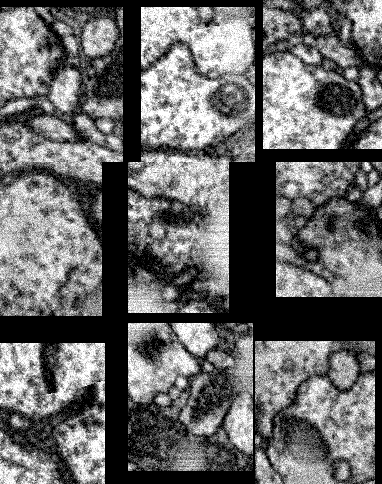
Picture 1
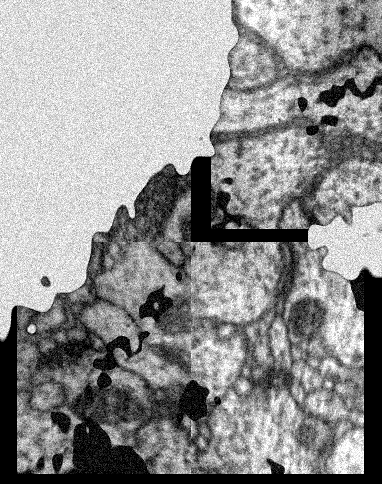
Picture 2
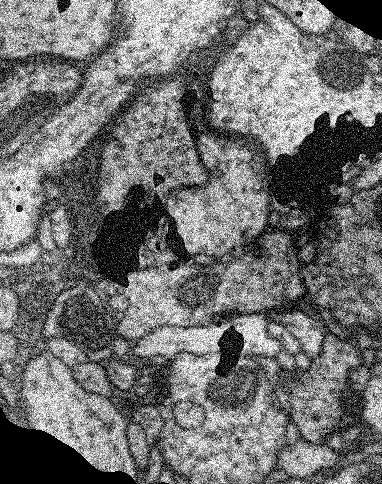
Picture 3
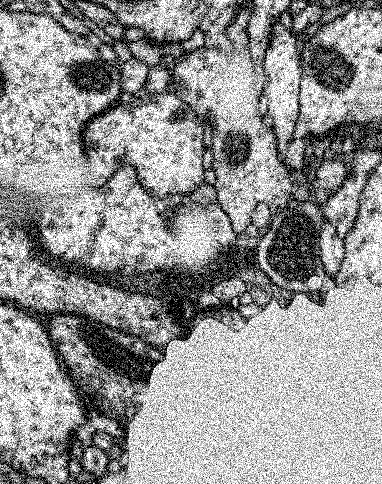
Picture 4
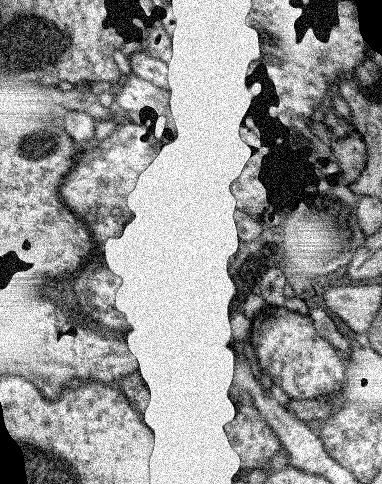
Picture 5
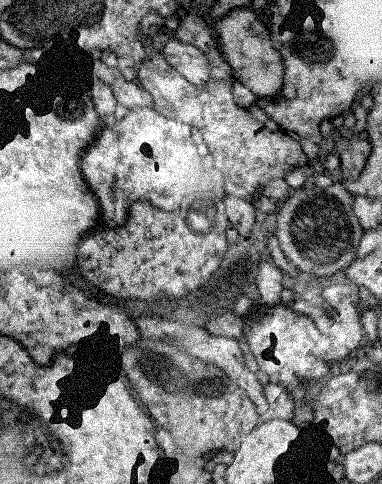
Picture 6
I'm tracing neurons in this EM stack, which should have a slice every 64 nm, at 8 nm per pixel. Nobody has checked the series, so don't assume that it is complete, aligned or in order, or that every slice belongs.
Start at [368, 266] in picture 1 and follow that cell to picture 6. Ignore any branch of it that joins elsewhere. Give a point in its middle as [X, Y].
[248, 152]

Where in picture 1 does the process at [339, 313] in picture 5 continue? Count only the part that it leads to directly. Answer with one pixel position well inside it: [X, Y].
[98, 38]

